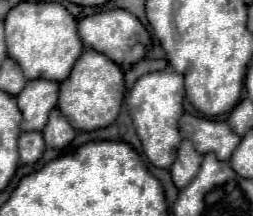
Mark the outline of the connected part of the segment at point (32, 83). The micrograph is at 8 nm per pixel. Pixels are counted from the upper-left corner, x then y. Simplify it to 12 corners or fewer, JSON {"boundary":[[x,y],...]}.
{"boundary":[[29,80],[17,96],[21,130],[43,130],[59,84]]}

